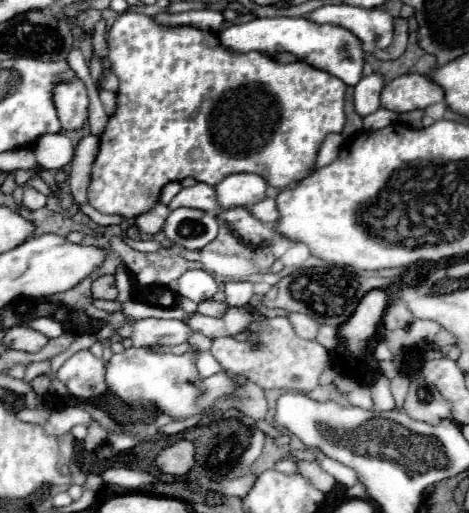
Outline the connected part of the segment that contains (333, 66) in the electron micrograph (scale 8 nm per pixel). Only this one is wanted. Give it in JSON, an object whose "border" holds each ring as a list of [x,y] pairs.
{"border":[[[276,16],[276,18],[254,18],[246,24],[234,24],[220,34],[222,46],[234,50],[234,52],[290,52],[298,60],[310,64],[312,68],[324,70],[336,78],[340,78],[344,84],[358,84],[362,78],[362,66],[364,66],[364,50],[362,42],[346,28],[336,24],[318,24],[304,16]]]}

